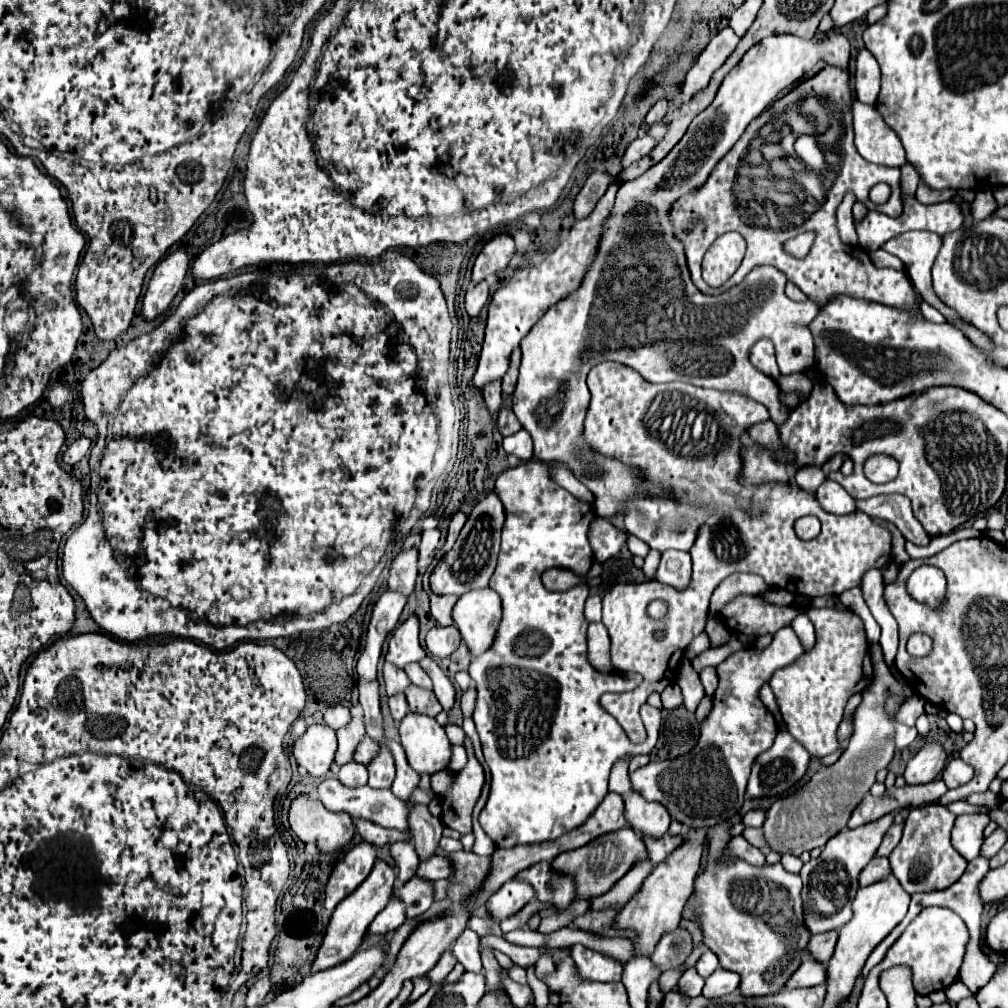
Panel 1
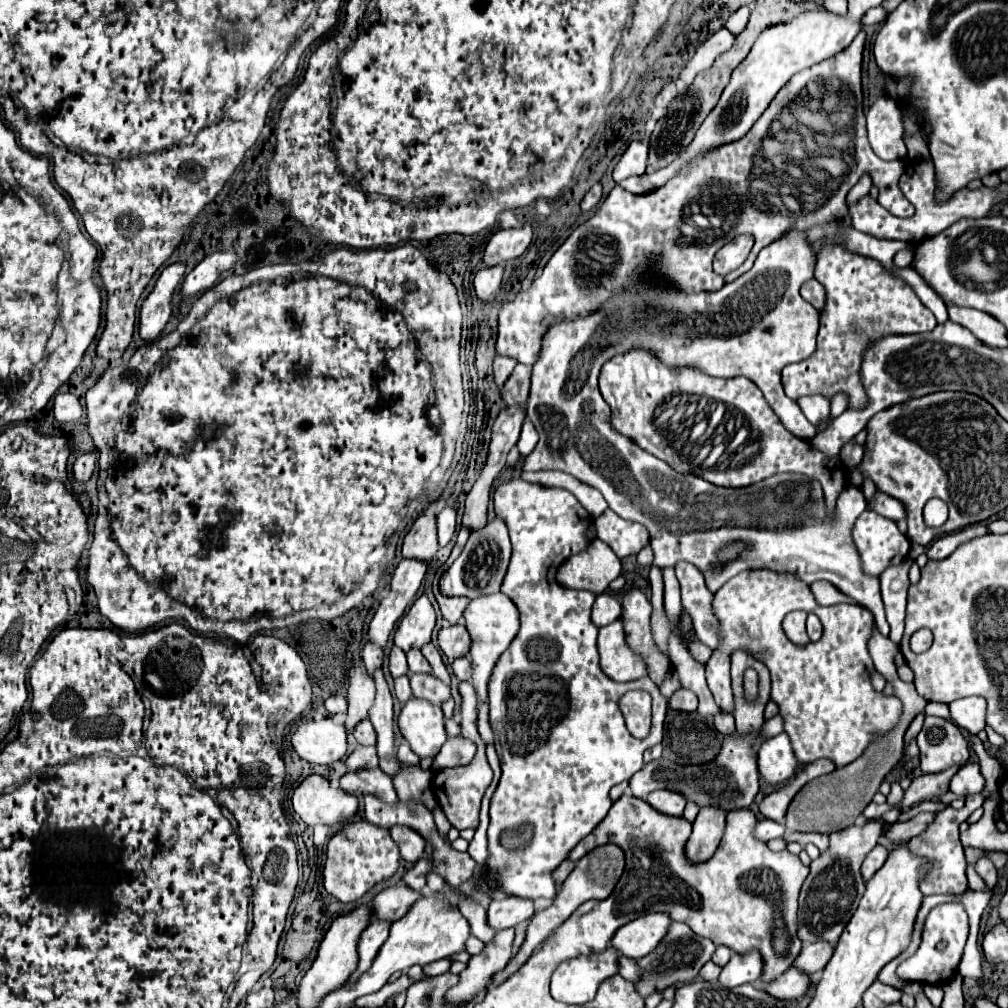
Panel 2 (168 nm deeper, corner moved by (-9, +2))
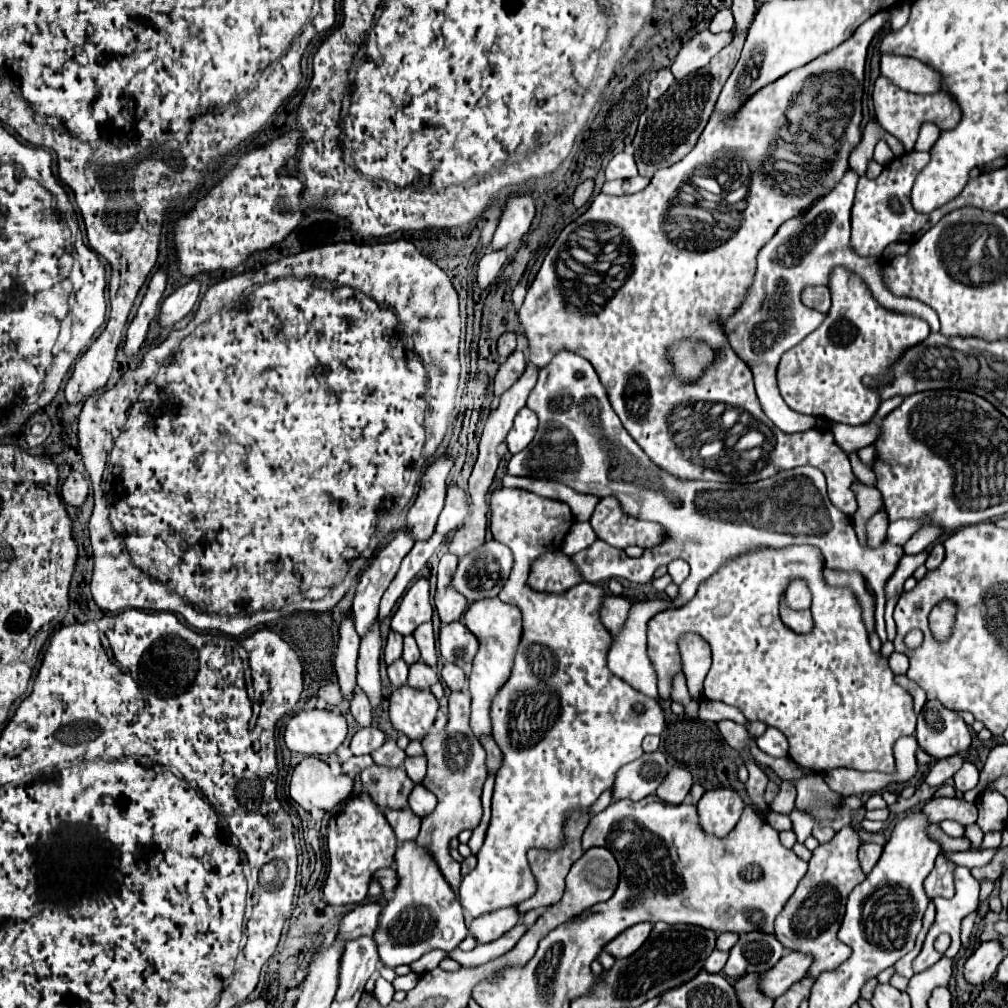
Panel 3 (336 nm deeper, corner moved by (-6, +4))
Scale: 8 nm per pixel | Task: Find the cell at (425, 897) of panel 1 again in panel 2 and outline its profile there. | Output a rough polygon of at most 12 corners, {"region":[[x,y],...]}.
{"region":[[402,883],[380,891],[374,921],[398,921],[420,893]]}

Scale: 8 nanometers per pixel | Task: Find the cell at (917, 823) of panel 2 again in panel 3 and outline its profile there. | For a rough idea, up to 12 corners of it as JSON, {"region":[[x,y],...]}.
{"region":[[937,797],[923,805],[929,823],[977,821],[975,803]]}

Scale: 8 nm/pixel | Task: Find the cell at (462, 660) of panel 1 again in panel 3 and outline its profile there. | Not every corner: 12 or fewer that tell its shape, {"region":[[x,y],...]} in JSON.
{"region":[[445,663],[441,677],[449,689],[463,689],[463,669]]}

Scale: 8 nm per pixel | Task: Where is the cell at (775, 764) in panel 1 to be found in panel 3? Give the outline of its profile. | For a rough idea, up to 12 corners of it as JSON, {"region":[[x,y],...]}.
{"region":[[775,727],[757,737],[771,757],[787,757],[787,739]]}

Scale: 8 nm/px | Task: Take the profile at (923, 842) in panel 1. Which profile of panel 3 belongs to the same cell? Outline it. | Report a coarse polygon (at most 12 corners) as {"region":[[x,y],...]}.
{"region":[[941,851],[925,879],[929,899],[955,895],[955,863]]}

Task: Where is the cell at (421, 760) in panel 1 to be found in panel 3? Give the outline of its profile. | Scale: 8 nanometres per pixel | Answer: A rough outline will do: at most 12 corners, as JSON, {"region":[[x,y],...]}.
{"region":[[399,687],[389,717],[399,733],[421,741],[439,703],[431,691]]}

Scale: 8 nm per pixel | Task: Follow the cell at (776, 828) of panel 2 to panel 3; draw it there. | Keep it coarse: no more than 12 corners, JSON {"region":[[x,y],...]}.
{"region":[[769,813],[775,831],[791,829],[789,815]]}

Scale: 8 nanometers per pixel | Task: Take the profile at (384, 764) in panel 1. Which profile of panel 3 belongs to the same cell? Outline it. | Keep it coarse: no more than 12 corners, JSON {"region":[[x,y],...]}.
{"region":[[379,621],[361,639],[357,683],[379,711]]}

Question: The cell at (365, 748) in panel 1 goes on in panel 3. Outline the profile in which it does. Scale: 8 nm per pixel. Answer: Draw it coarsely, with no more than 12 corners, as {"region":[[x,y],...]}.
{"region":[[363,691],[351,699],[351,713],[361,729],[371,727],[369,699]]}

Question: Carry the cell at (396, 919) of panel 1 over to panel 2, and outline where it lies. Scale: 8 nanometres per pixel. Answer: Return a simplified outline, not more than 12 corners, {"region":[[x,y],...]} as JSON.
{"region":[[374,921],[358,941],[358,967],[350,975],[354,985],[372,967],[390,925]]}

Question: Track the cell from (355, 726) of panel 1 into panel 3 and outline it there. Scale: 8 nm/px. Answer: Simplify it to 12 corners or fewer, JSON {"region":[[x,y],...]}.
{"region":[[353,619],[339,629],[335,671],[341,693],[353,699],[357,687],[359,637]]}

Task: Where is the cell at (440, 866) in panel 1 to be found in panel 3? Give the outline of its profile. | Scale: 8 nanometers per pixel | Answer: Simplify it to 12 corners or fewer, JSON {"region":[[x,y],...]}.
{"region":[[393,867],[379,869],[373,877],[381,881],[385,899],[399,883]]}

